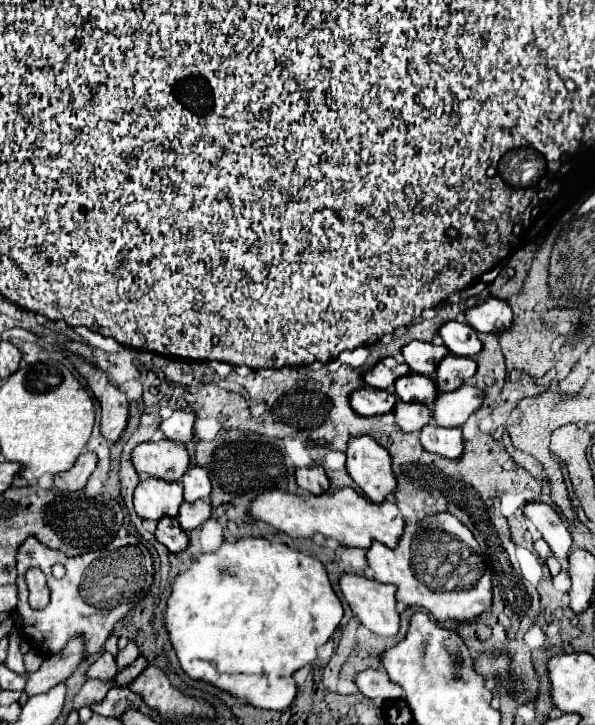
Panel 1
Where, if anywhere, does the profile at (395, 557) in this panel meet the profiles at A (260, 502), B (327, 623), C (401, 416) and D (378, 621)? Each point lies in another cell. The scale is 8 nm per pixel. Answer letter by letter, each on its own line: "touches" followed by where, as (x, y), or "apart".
A: touches (386, 545)
B: apart
C: apart
D: touches (390, 583)

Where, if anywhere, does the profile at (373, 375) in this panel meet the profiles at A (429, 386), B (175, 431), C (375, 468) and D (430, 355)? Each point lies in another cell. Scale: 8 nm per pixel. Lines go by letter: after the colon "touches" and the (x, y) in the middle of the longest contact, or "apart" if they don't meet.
A: touches (398, 378)
B: apart
C: apart
D: touches (408, 367)

